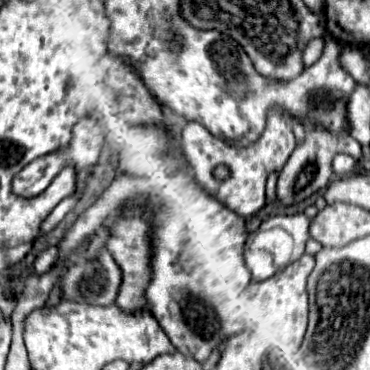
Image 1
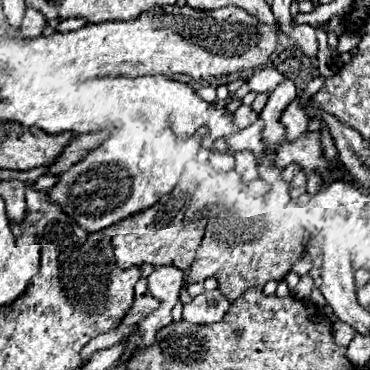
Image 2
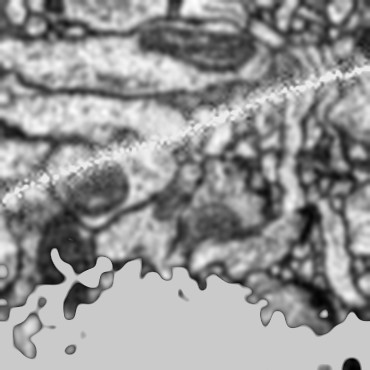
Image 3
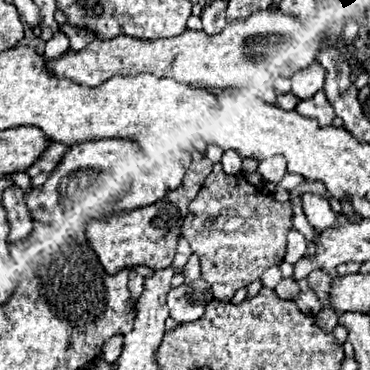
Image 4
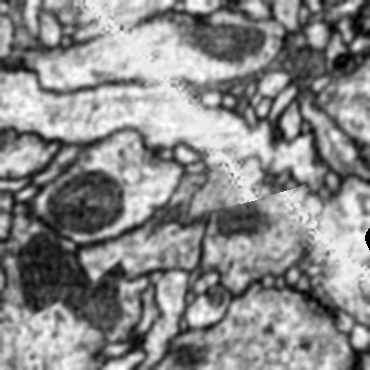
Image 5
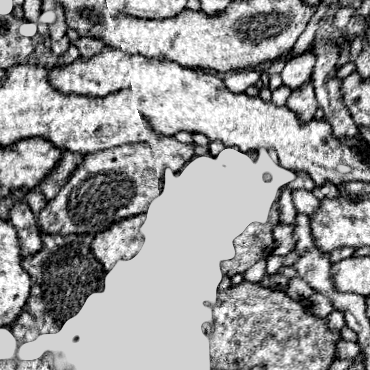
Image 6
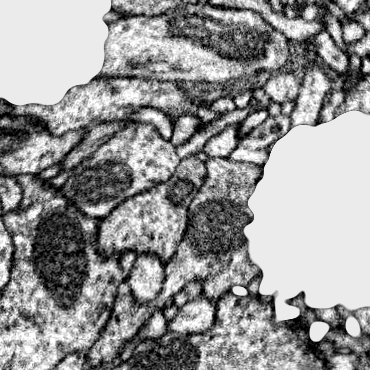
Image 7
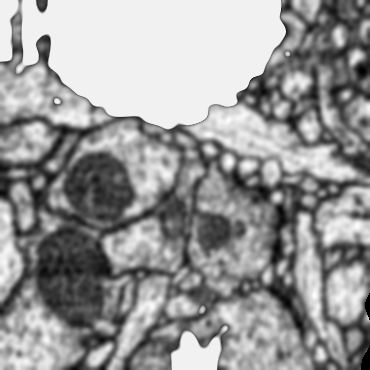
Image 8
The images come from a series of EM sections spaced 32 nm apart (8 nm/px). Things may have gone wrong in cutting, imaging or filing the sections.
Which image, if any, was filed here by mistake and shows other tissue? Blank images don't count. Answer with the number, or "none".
1

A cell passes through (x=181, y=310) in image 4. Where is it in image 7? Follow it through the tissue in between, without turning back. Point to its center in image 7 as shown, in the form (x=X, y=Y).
(x=198, y=317)

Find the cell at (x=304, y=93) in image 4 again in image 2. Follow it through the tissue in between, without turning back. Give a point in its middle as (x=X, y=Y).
(x=265, y=80)

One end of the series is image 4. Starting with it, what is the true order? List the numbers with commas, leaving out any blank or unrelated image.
4, 6, 8, 5, 2, 3, 7

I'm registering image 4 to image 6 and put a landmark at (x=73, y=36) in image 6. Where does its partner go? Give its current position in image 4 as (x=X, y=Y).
(x=64, y=22)

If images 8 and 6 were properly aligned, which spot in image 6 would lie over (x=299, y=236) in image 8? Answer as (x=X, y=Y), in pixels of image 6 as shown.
(x=300, y=236)

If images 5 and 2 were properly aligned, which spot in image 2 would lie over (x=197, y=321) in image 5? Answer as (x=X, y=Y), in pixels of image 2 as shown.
(x=191, y=318)

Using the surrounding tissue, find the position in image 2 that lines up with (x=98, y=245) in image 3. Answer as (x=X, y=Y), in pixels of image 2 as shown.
(x=120, y=245)

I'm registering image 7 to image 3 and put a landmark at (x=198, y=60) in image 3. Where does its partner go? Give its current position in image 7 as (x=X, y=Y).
(x=226, y=51)

